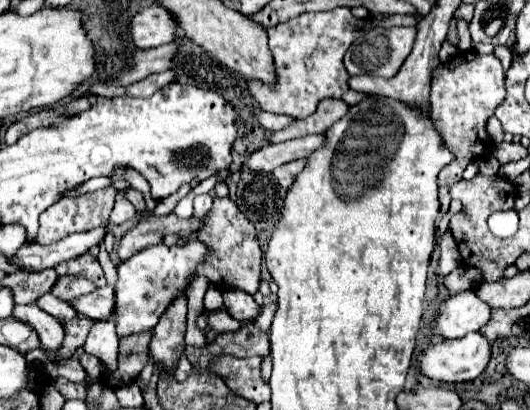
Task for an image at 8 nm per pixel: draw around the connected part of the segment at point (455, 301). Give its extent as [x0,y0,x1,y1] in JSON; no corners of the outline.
[431,289,491,339]

